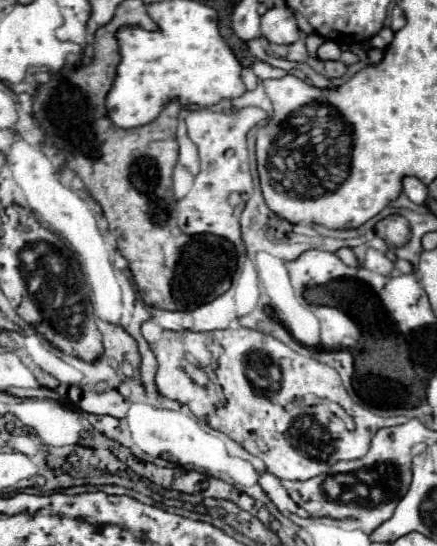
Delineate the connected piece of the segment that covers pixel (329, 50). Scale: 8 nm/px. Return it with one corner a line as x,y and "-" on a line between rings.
323,41
321,45
319,45
319,51
317,51
317,55
319,55
319,59
325,63
325,61
337,61
339,57
341,57
341,47
335,43
335,41

